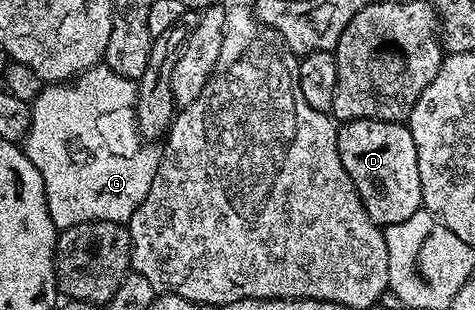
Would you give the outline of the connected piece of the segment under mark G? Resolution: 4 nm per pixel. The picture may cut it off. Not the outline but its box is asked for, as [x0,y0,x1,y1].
[24,66,160,228]

